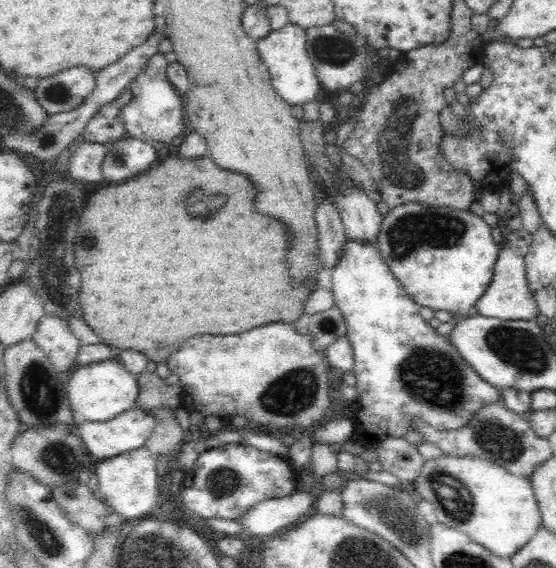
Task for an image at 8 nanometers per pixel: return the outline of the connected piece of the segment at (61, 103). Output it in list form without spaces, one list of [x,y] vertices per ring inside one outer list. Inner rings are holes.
[[[76,66],[59,71],[56,75],[40,78],[34,98],[49,115],[78,107],[95,87],[94,70]]]

